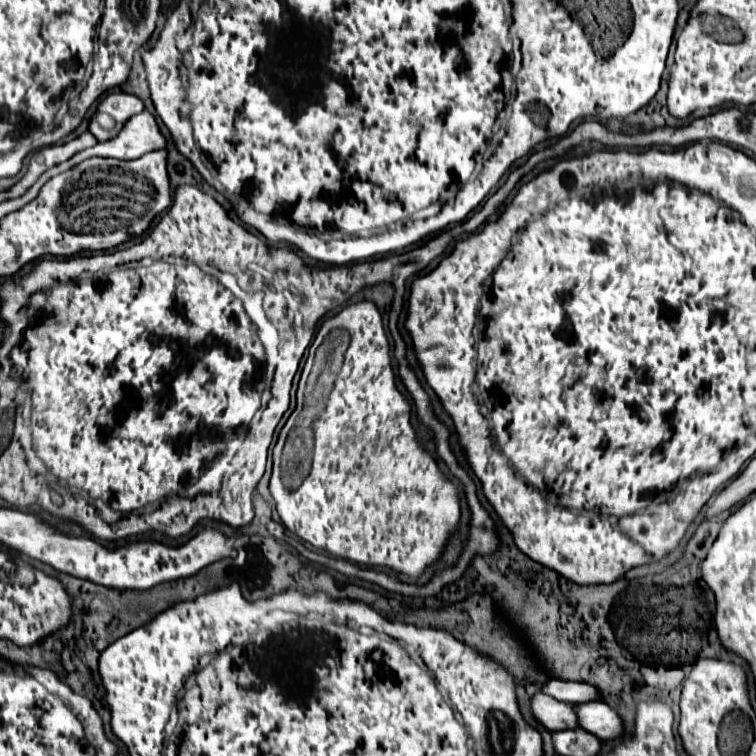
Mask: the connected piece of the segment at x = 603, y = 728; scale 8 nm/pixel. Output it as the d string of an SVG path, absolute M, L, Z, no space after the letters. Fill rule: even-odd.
M601 700L575 704L575 714L577 714L577 724L601 740L617 738L623 732L621 718Z

